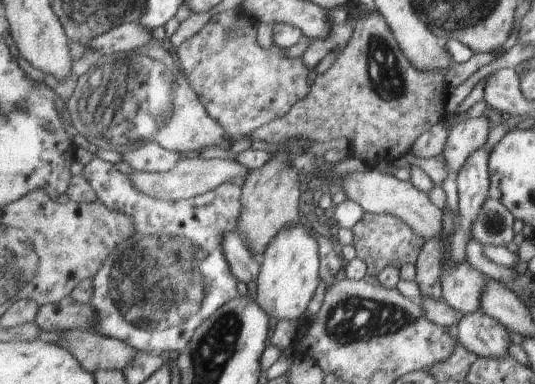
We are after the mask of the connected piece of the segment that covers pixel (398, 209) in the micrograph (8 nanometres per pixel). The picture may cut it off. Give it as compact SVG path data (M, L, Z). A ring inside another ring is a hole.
M378 170L357 172L345 179L342 191L348 199L363 206L366 213L394 215L404 219L404 222L407 222L425 241L445 236L444 212L434 206L428 198L428 193L416 188L412 180L398 180Z

